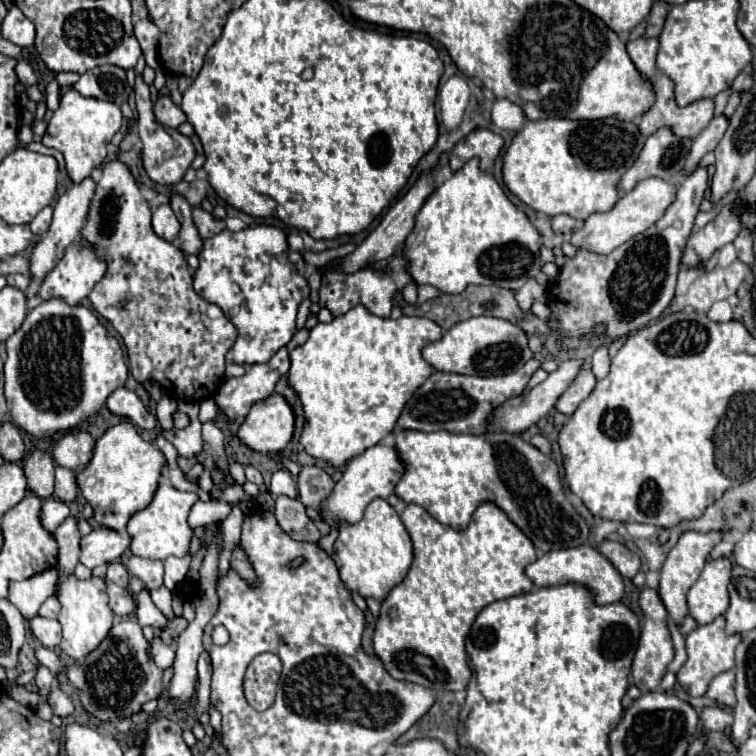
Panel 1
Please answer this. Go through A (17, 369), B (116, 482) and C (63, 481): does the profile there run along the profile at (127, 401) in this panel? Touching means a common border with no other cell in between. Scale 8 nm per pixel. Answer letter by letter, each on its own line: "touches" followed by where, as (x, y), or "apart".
A: touches (113, 391)
B: touches (136, 426)
C: apart

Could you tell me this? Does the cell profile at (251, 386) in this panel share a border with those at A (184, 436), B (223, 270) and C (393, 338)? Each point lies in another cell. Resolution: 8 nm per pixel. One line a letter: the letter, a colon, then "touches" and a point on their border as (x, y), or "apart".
A: apart
B: touches (266, 360)
C: touches (290, 363)

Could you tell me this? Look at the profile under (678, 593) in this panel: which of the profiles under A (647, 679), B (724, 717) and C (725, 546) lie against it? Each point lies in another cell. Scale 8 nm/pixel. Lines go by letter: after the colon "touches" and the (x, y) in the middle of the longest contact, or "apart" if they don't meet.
A: touches (663, 605)
B: apart
C: touches (714, 546)

